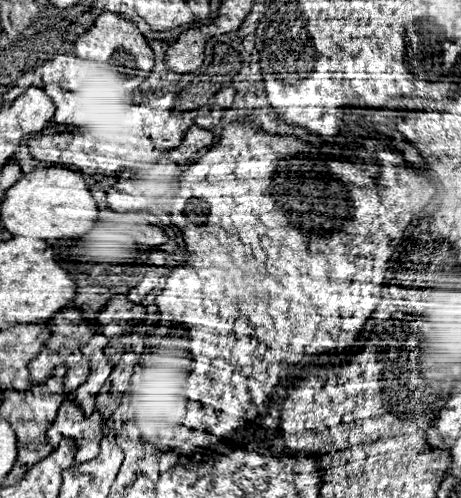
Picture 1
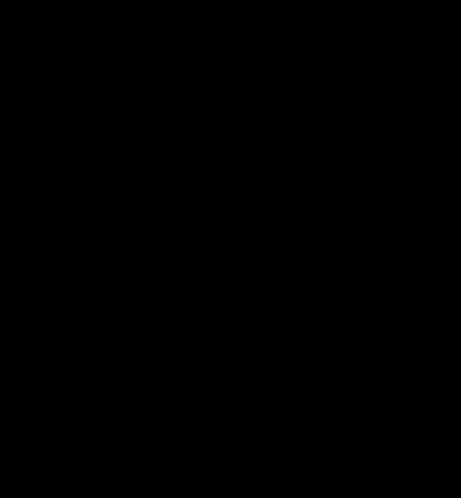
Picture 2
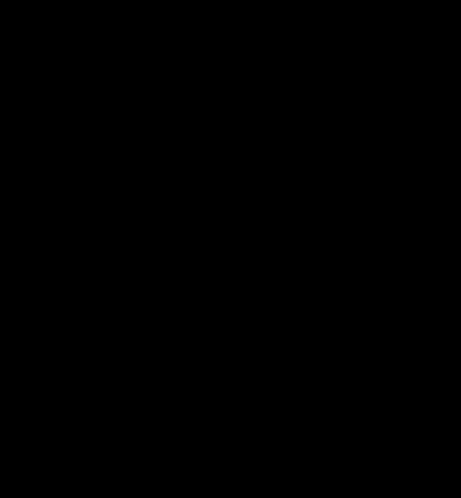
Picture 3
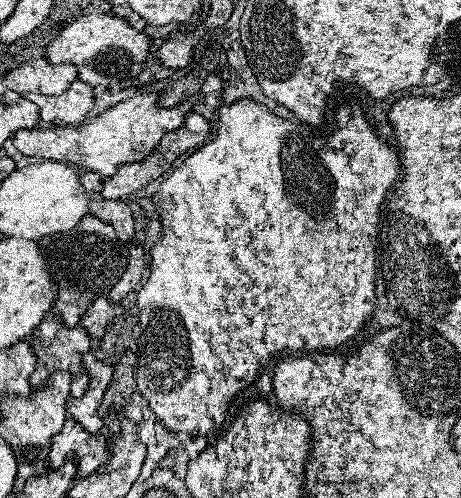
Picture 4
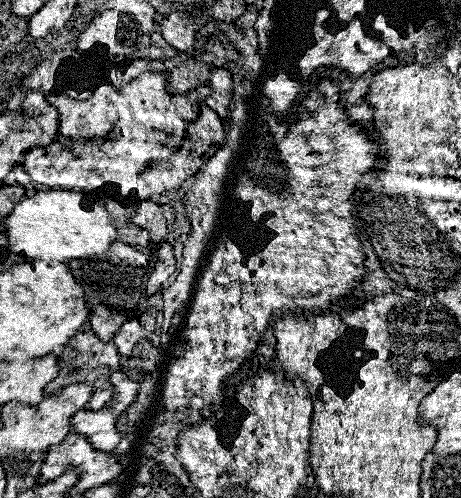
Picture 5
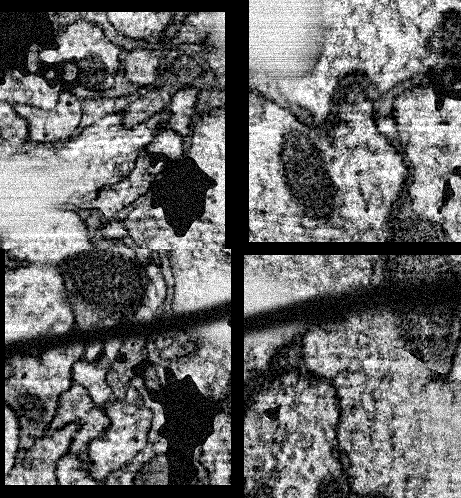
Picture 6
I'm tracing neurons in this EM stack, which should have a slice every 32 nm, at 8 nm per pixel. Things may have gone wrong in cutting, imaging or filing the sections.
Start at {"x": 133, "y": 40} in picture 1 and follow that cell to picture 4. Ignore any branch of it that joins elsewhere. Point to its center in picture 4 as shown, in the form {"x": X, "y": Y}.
{"x": 112, "y": 55}

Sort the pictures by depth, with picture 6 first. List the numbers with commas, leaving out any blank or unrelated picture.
6, 5, 4, 1

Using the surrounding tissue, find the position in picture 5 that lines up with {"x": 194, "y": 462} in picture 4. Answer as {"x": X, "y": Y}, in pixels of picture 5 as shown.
{"x": 185, "y": 439}

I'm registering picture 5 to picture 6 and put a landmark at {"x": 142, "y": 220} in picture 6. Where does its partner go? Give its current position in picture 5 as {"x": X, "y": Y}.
{"x": 194, "y": 199}

